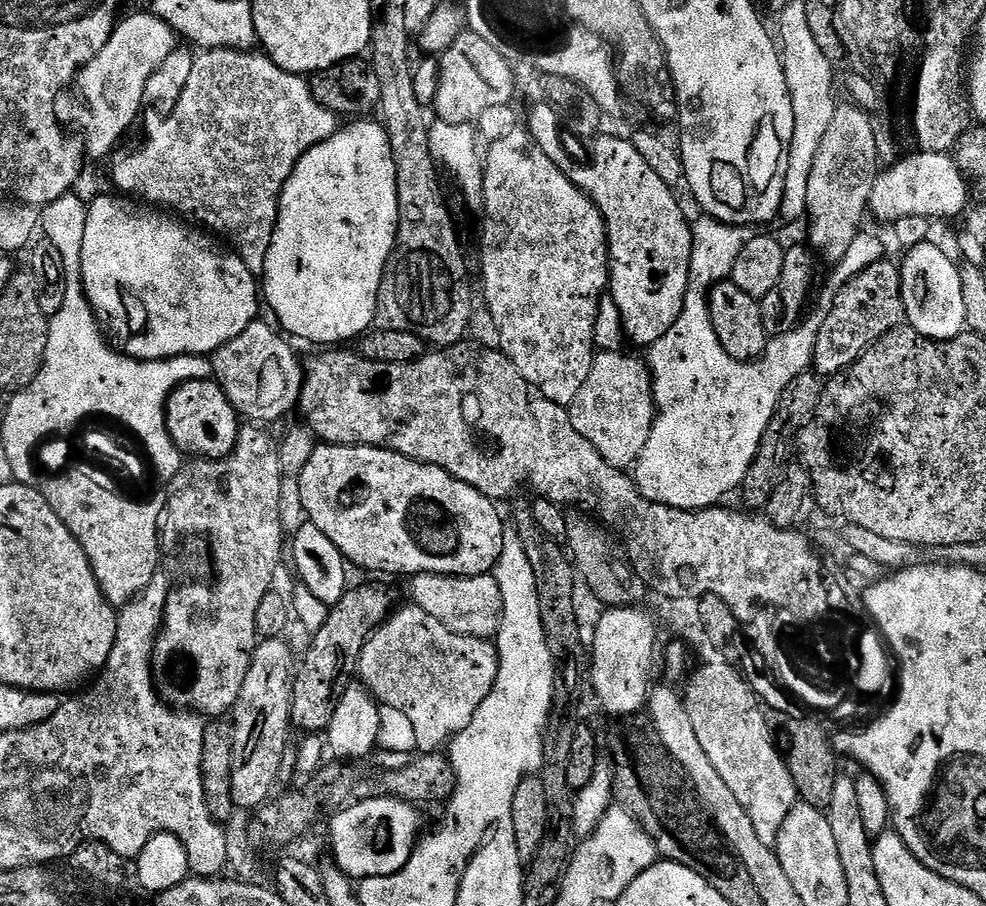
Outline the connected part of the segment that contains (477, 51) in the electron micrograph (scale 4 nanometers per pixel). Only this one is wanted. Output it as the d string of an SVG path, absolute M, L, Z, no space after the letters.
M471 30L461 32L458 39L439 57L440 81L434 105L435 119L446 123L475 125L476 119L490 106L506 106L512 104L512 95L516 92L516 76L512 73L509 57L502 55L486 38Z

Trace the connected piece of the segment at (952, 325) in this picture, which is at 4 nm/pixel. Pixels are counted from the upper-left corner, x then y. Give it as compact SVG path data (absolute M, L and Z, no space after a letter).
M924 241L905 253L906 258L900 264L901 294L905 306L906 322L924 337L937 340L940 343L947 343L954 337L963 335L967 324L966 300L963 297L961 267L956 260L945 256L938 248L935 248L928 241Z

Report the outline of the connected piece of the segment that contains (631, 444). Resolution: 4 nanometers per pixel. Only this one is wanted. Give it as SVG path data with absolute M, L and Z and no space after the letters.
M616 351L595 353L590 378L578 390L578 398L574 398L568 413L574 430L589 440L610 466L628 470L635 465L646 442L650 442L650 430L656 420L656 399L652 396L652 377L647 363Z

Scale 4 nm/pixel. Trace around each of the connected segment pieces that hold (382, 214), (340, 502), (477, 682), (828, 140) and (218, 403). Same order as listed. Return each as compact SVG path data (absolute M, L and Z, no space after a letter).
M356 118L345 124L294 166L280 195L280 213L262 273L262 296L276 315L275 323L289 337L324 344L320 346L355 341L373 327L379 284L399 228L398 182L387 130L372 118Z
M321 443L310 456L310 462L298 477L300 484L300 504L309 521L338 548L349 565L357 564L368 572L401 572L405 578L419 576L421 572L433 572L439 576L483 576L491 573L500 560L504 549L505 521L500 521L500 512L495 503L481 494L474 486L454 478L446 470L420 460L411 460L397 452L385 448L371 448L365 444L325 444Z
M407 606L393 611L392 615L369 636L360 651L358 676L361 676L364 688L381 705L393 707L405 715L407 727L412 727L412 736L421 753L435 753L443 749L474 718L478 706L486 702L494 682L498 678L500 653L496 651L491 639L480 640L477 636L454 634L438 618L430 618L426 610Z
M852 102L845 103L841 103L834 110L830 126L818 145L813 169L810 170L806 197L808 240L818 253L819 259L829 260L829 265L832 266L843 258L850 242L853 242L855 236L865 227L864 212L866 216L872 203L872 191L878 175L878 132L872 129L867 111L861 110Z
M215 379L188 380L180 384L168 396L166 426L170 438L180 447L181 453L192 458L223 460L234 450L242 427L241 417L236 415L226 394Z

